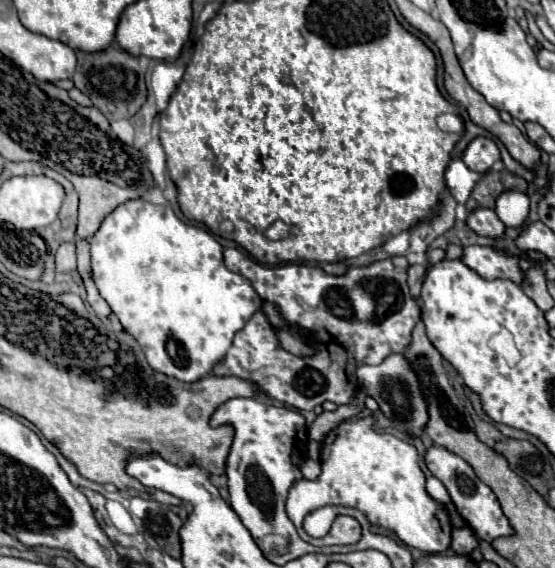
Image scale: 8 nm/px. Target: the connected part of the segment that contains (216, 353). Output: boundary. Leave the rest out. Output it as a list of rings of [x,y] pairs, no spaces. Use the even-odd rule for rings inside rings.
[[[128,200],[116,206],[116,210],[112,210],[102,220],[102,226],[94,234],[90,246],[92,278],[100,296],[118,316],[124,330],[136,338],[150,366],[156,372],[178,378],[182,382],[196,382],[204,378],[212,366],[224,358],[234,334],[262,306],[260,296],[254,292],[252,284],[244,276],[226,268],[222,246],[216,242],[216,238],[200,226],[180,222],[168,204],[160,206],[146,200]],[[168,338],[174,338],[184,346],[182,352],[178,352],[178,360],[166,352]]]

